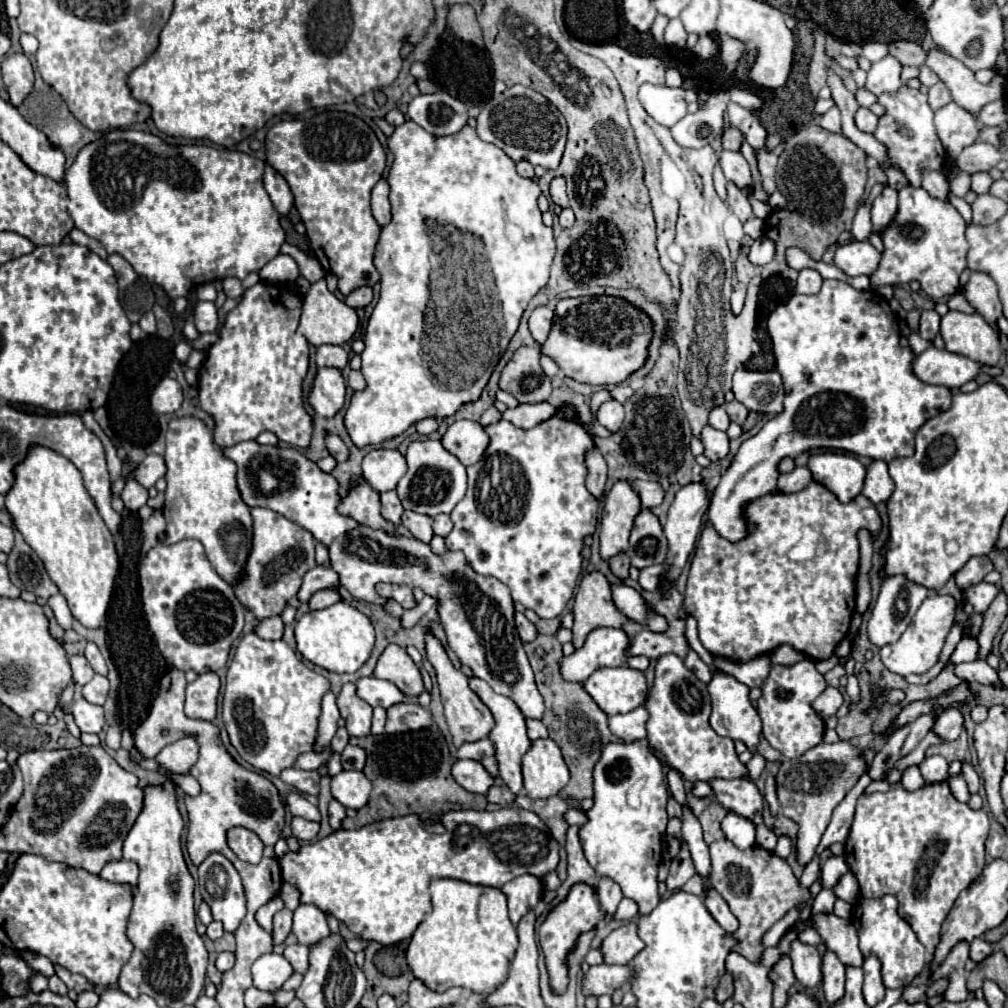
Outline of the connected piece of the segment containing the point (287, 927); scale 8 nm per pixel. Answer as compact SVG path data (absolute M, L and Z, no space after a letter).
M281 909L275 917L273 917L273 945L281 945L285 941L285 937L291 933L291 911L289 909Z

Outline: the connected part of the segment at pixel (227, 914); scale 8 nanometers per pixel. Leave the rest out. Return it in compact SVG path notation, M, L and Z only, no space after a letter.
M211 853L199 865L199 891L201 897L211 907L213 919L221 921L225 931L235 933L241 919L245 917L245 895L239 873L233 863L219 855Z

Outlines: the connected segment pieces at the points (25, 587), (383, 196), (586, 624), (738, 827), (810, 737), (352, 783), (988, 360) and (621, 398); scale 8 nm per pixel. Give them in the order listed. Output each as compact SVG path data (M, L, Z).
M15 531L15 547L9 553L7 569L9 569L11 581L21 591L31 591L41 599L49 599L51 595L59 593L59 589L47 575L37 553L23 541L21 533L17 533L17 531Z
M381 179L371 193L371 209L373 217L379 223L379 227L385 227L391 221L391 203L389 203L389 185L385 179Z
M587 573L579 583L573 605L573 645L583 647L587 635L597 627L623 627L625 615L613 605L611 585L601 573Z
M727 811L723 823L721 823L721 829L725 833L725 837L735 843L739 849L747 849L755 843L755 827L753 823L749 823L745 817L733 813L733 811Z
M809 659L789 667L771 665L769 677L763 681L761 687L761 697L757 699L757 713L763 721L763 737L787 759L801 757L807 749L823 741L825 721L813 709L813 701L825 691L825 687L825 677L815 669L815 663Z
M341 771L335 777L331 777L331 793L333 799L337 799L343 807L361 809L371 793L371 781L363 775L363 771Z
M949 311L941 317L941 337L947 351L965 355L977 363L997 365L1001 357L999 335L979 313Z
M619 383L619 385L611 387L611 395L613 395L613 399L617 399L619 403L625 403L625 401L633 395L633 389L631 389L629 385L625 385L625 383Z

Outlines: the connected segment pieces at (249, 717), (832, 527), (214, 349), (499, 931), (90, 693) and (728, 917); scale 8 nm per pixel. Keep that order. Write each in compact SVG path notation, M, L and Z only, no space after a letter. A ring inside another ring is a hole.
M255 633L245 635L229 665L223 699L225 729L239 757L273 777L293 767L295 759L315 745L321 697L327 689L329 681L303 665L283 639L265 641Z
M813 481L799 493L775 493L761 497L747 507L747 519L755 523L757 529L739 543L729 543L727 539L719 537L709 523L705 523L697 541L683 605L699 623L699 639L703 647L711 655L723 655L739 661L749 661L757 655L771 653L781 643L789 643L793 649L815 661L831 657L835 645L847 635L849 621L855 611L855 577L859 569L857 531L865 527L875 533L881 527L875 505L871 505L863 495L847 505L841 505L831 491ZM805 527L817 531L821 541L811 559L793 561L789 559L789 551L799 545Z
M257 283L245 289L239 305L225 315L219 327L219 339L207 349L207 357L199 367L199 407L215 421L213 441L219 447L231 447L241 441L255 439L263 431L271 431L279 441L307 449L313 435L313 419L303 403L303 379L309 369L309 343L297 335L297 323L303 309L303 295L289 285Z
M433 879L429 893L433 909L413 933L406 950L413 975L433 991L461 985L477 993L493 993L505 981L509 959L517 949L517 931L507 915L507 897L501 889L459 879Z
M95 675L87 685L83 685L83 697L89 703L103 705L105 697L107 697L107 691L109 691L109 681L103 675Z
M711 887L711 891L707 891L707 895L703 897L705 907L709 909L709 913L715 917L715 921L725 929L725 931L735 931L739 927L737 919L733 917L733 913L729 911L725 899Z

